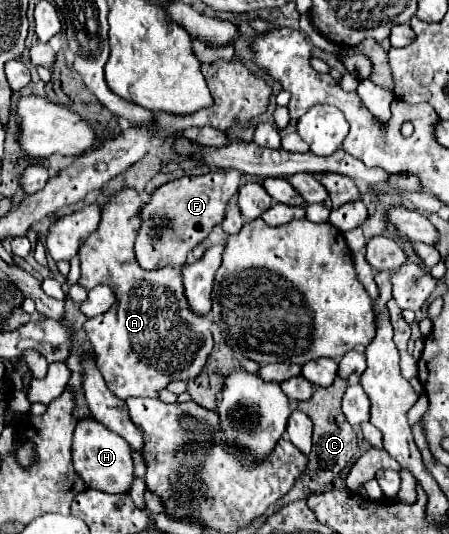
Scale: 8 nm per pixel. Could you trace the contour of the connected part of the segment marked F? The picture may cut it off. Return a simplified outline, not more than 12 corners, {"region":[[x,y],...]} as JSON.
{"region":[[241,172],[185,176],[143,208],[135,260],[183,268]]}

